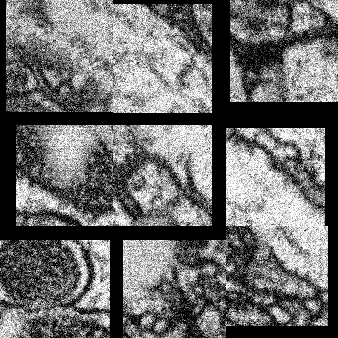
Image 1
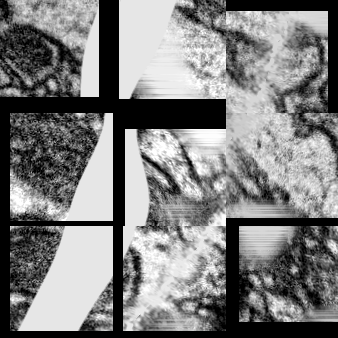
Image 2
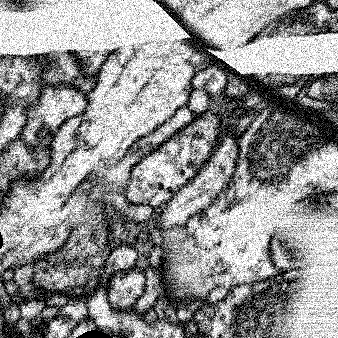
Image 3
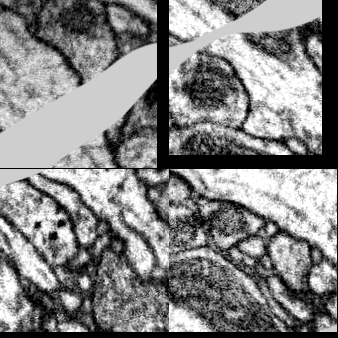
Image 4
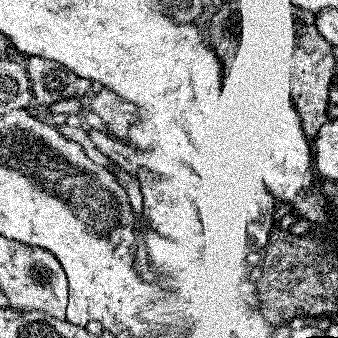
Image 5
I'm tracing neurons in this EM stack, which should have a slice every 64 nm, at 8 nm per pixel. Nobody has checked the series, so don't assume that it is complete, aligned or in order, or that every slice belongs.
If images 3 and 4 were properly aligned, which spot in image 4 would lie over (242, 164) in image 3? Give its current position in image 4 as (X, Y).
(290, 39)

